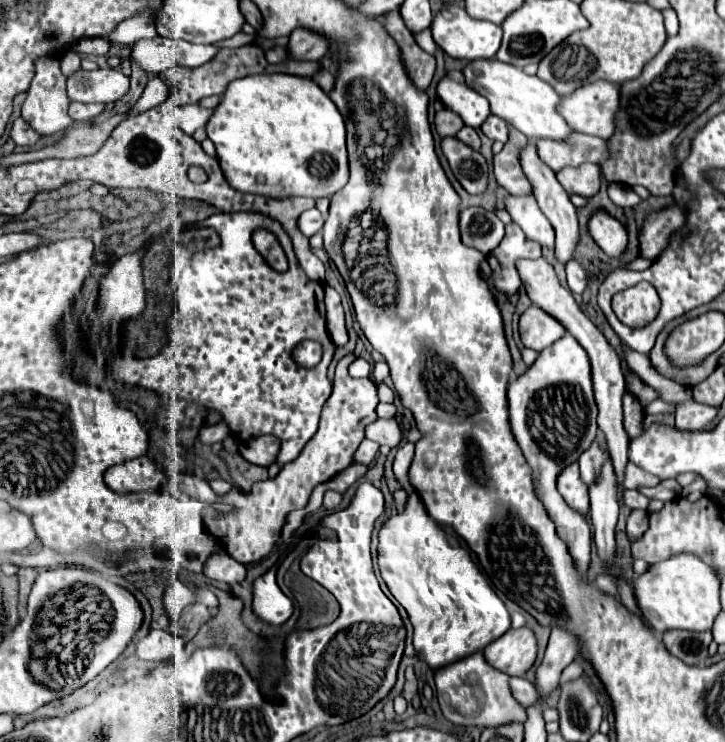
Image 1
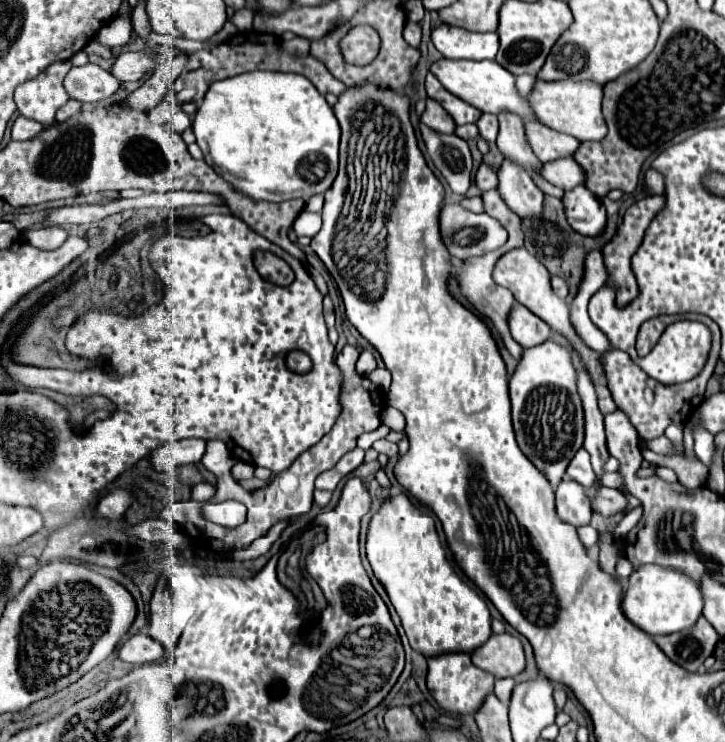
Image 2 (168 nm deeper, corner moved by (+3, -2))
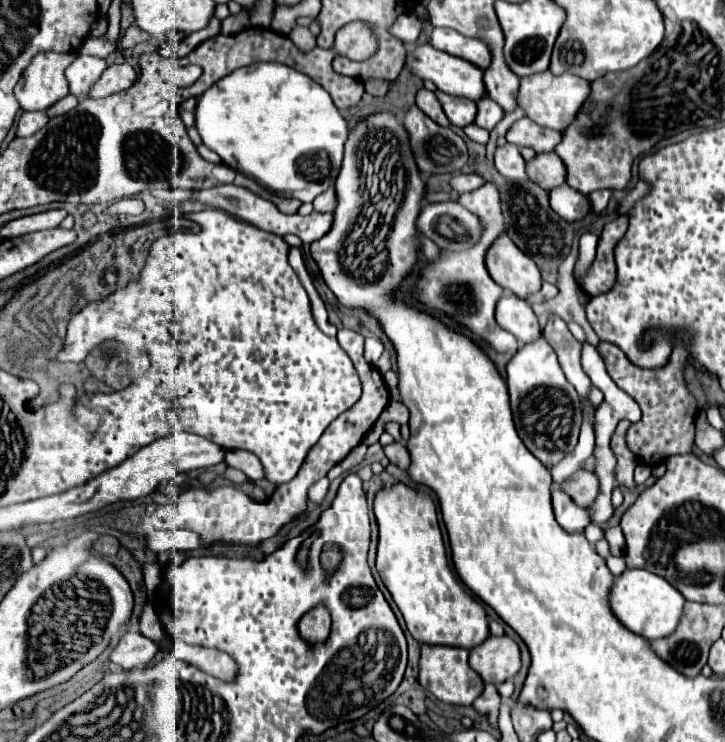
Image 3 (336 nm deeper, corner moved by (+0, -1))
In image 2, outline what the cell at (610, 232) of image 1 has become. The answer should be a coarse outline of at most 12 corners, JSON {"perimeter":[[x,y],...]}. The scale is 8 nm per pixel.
{"perimeter":[[584,185],[564,193],[572,229],[596,237],[606,209]]}

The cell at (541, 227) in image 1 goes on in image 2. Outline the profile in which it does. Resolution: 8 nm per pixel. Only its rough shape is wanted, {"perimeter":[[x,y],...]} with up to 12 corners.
{"perimeter":[[502,161],[498,189],[518,217],[542,211],[544,193],[532,177]]}

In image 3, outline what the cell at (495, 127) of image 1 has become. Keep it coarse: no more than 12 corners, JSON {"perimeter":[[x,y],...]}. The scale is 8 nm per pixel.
{"perimeter":[[489,96],[479,100],[475,124],[493,130],[503,110]]}

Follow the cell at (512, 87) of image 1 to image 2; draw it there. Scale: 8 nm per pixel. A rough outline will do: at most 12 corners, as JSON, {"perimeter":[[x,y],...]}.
{"perimeter":[[442,57],[430,71],[482,113],[536,121],[496,61]]}

